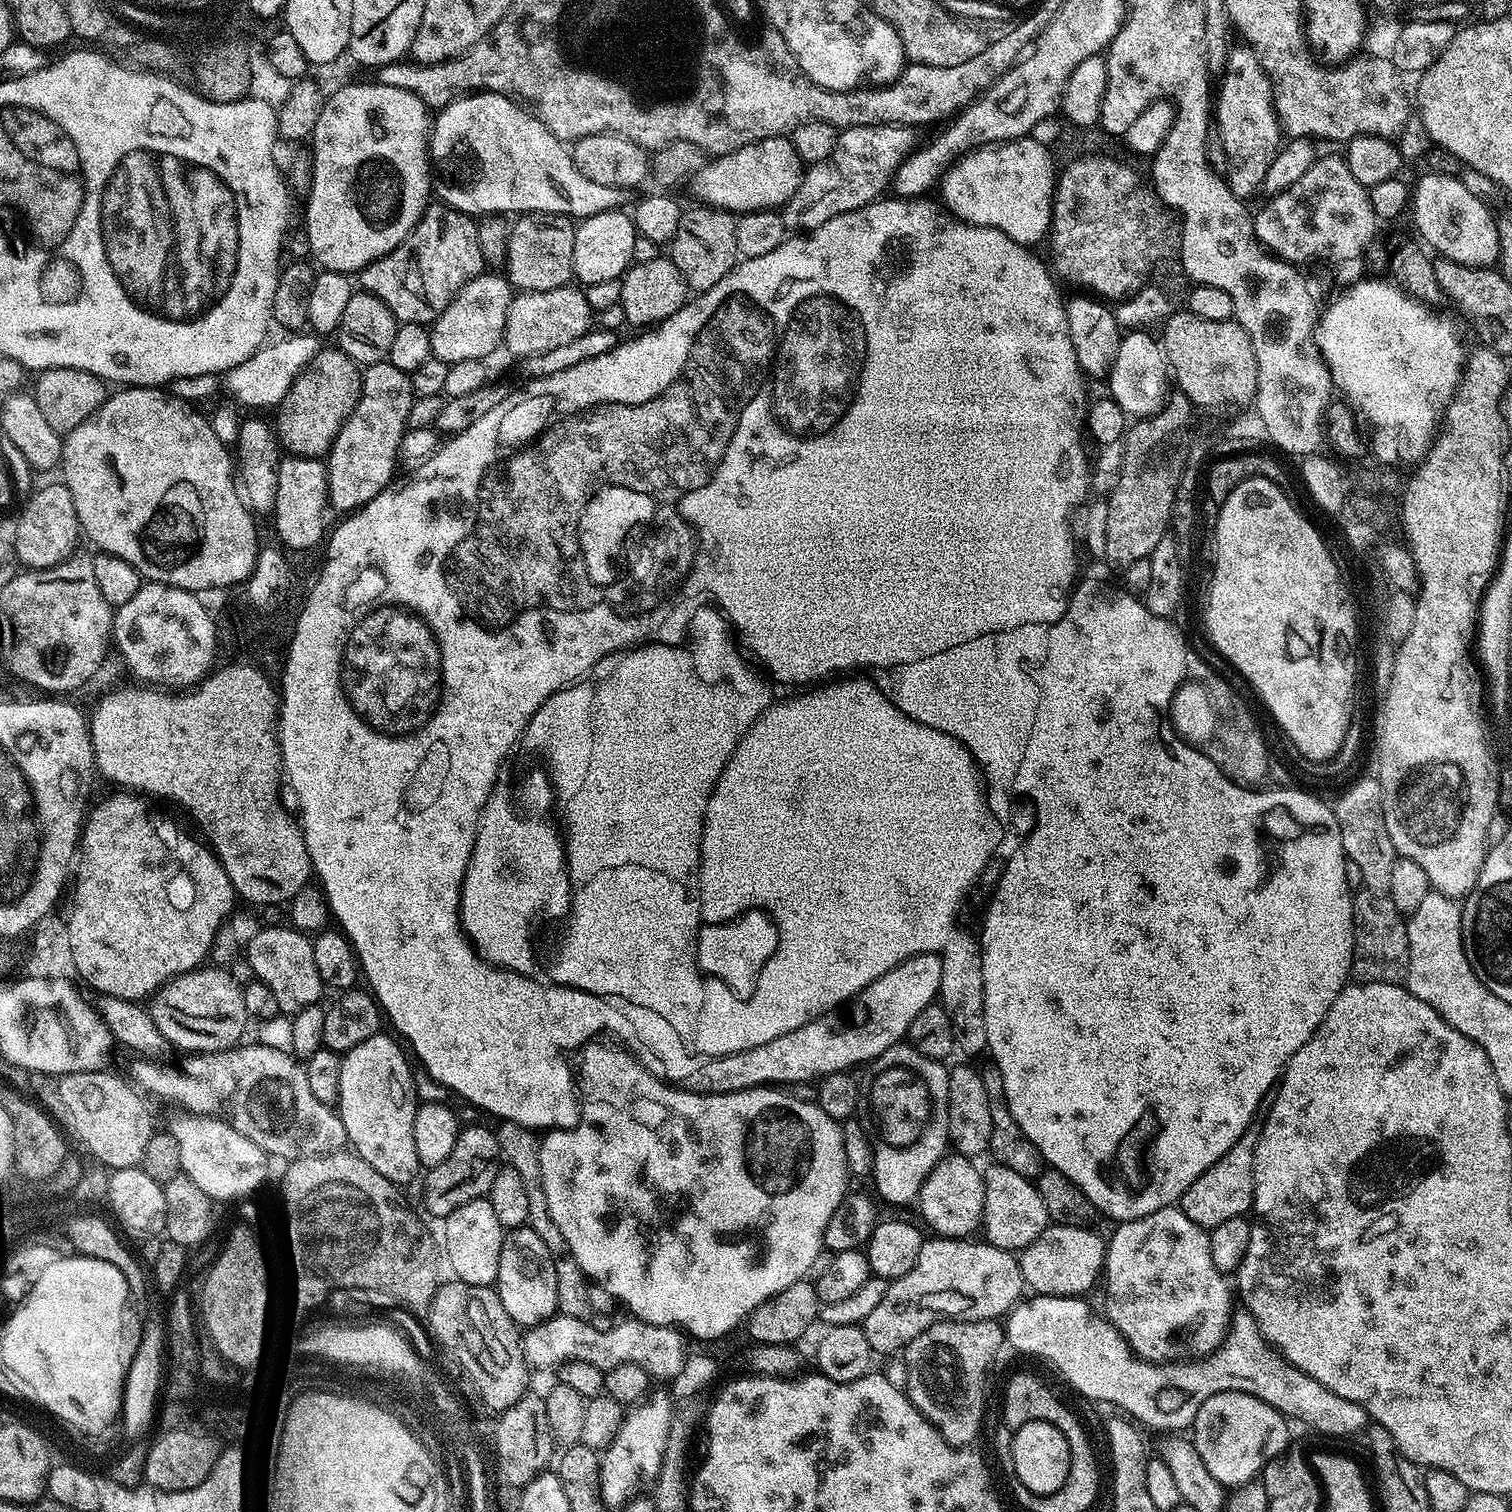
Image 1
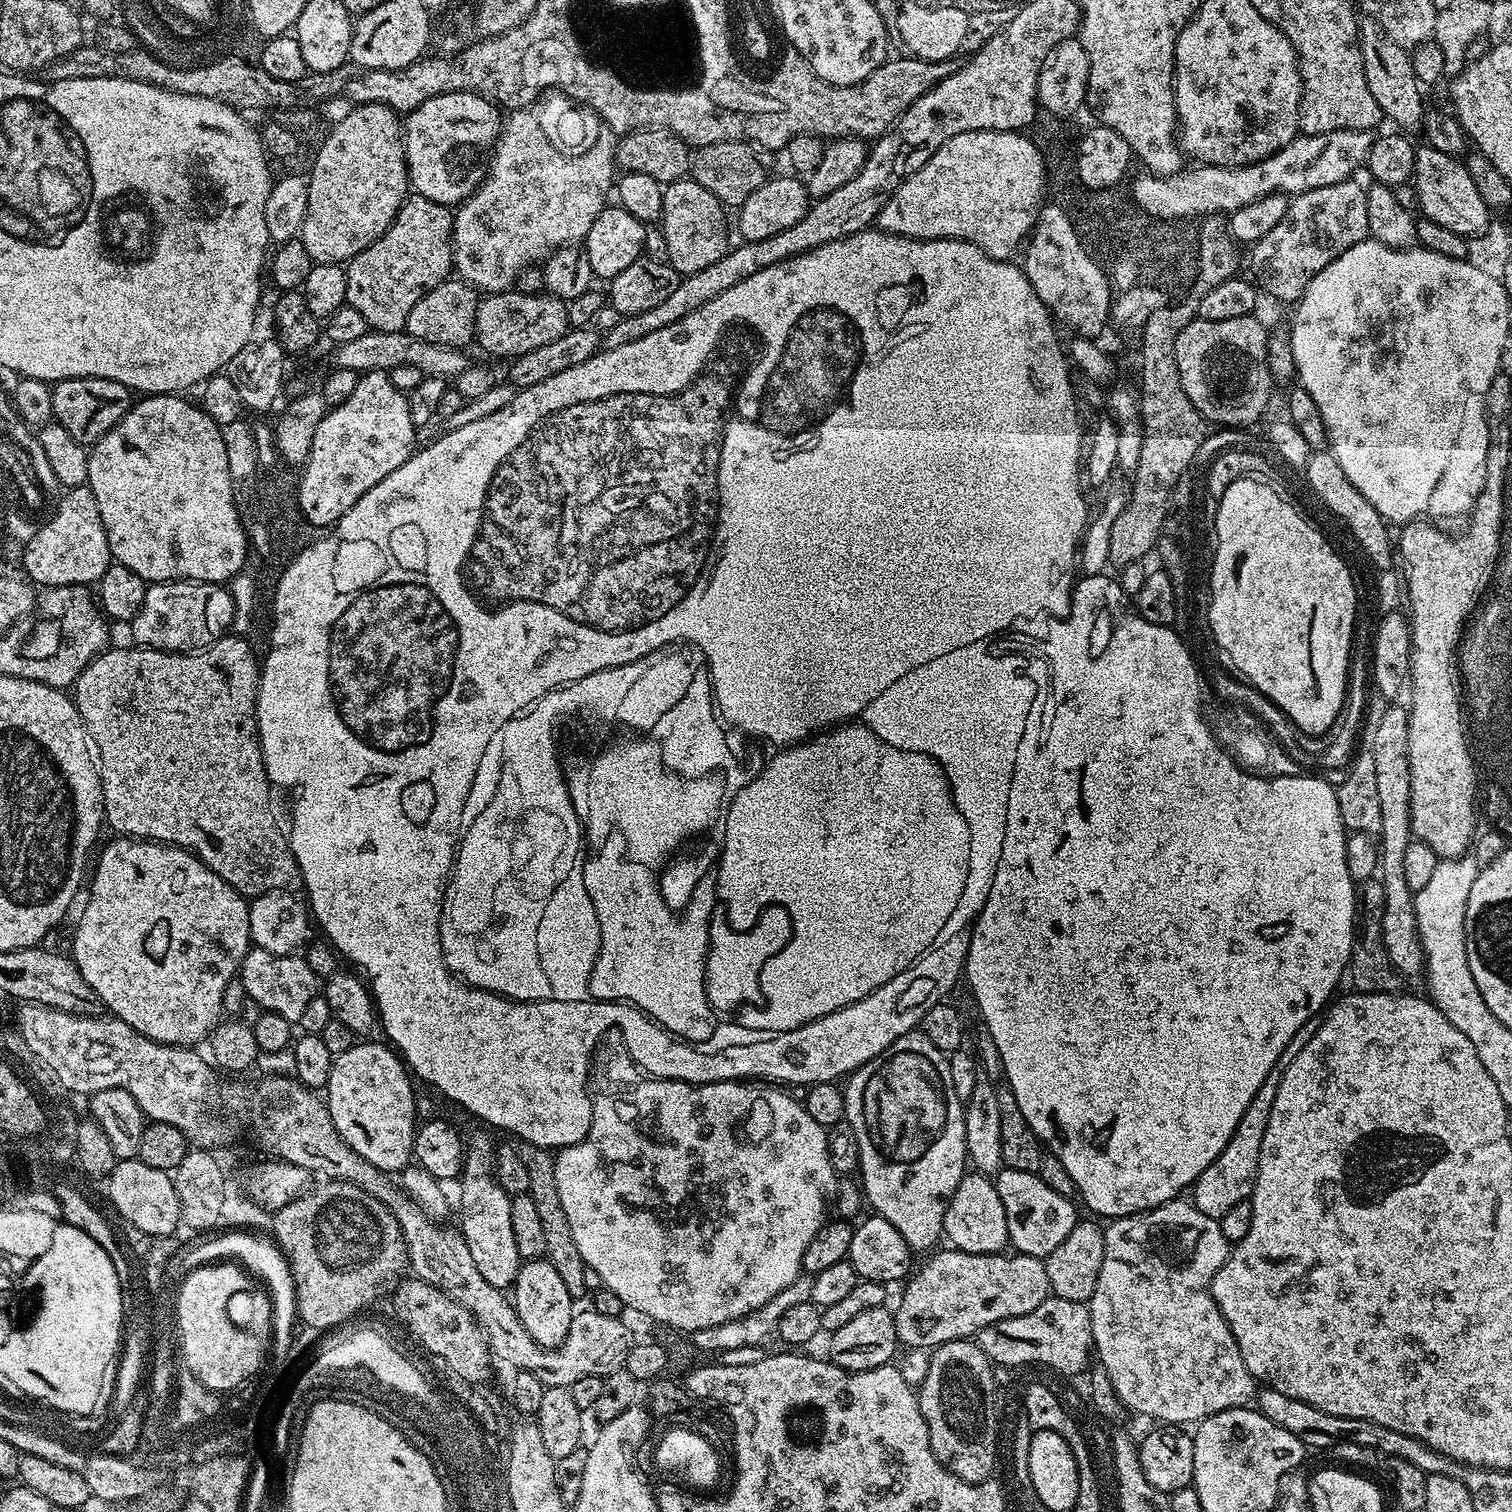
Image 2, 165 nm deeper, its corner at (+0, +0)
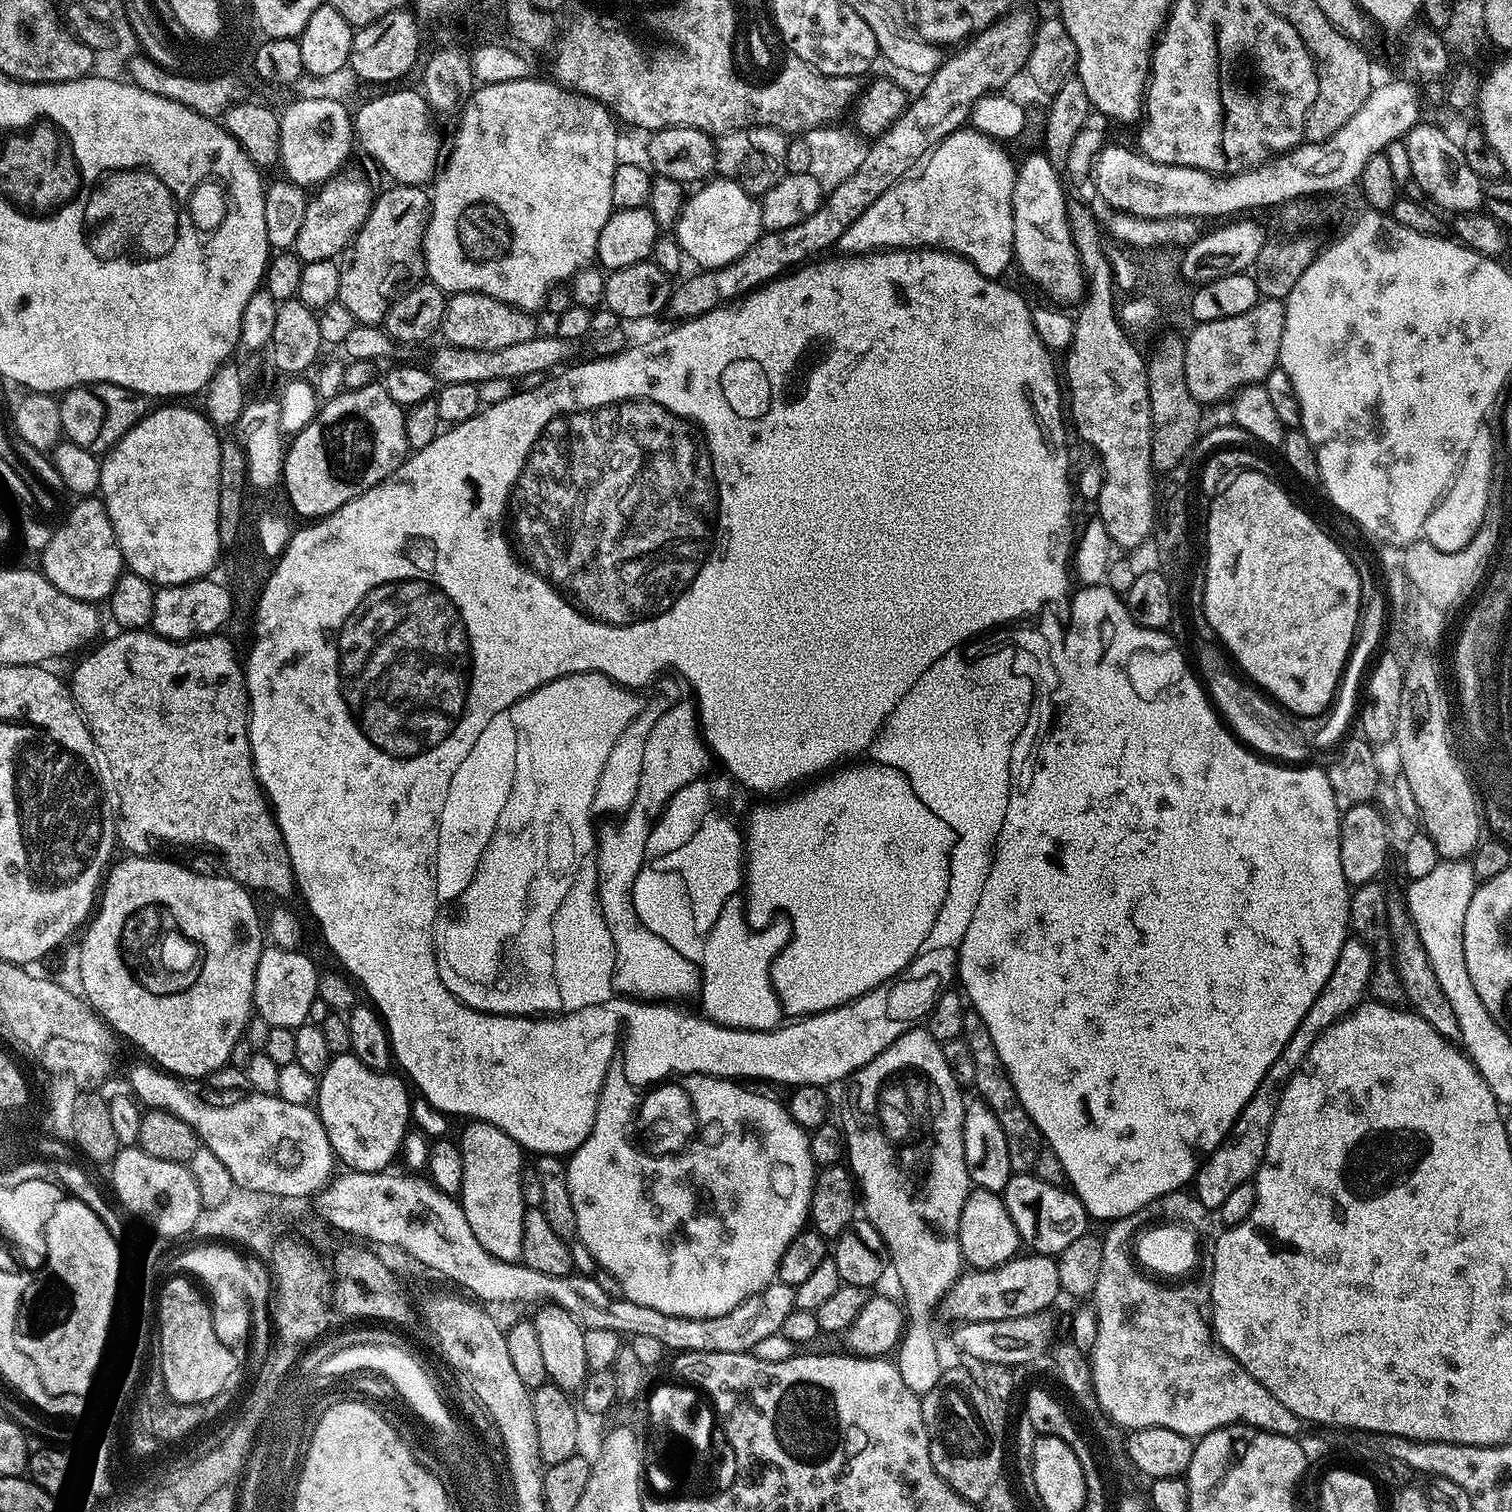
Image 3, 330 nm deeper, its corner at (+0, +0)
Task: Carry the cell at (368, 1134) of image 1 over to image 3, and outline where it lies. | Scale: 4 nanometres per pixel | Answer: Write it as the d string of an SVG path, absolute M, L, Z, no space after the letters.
M336 1054L329 1059L329 1062L323 1068L323 1071L318 1077L318 1087L315 1092L314 1097L314 1108L318 1113L322 1126L326 1130L328 1135L328 1141L332 1147L335 1159L340 1160L344 1163L344 1166L347 1166L349 1169L355 1170L357 1172L382 1172L389 1167L388 1164L392 1159L397 1159L398 1153L401 1151L404 1138L406 1133L409 1131L410 1125L408 1125L408 1092L404 1089L405 1081L401 1079L399 1075L392 1076L393 1074L385 1074L382 1072L374 1072L366 1067L362 1062L358 1062L358 1058L351 1054Z

